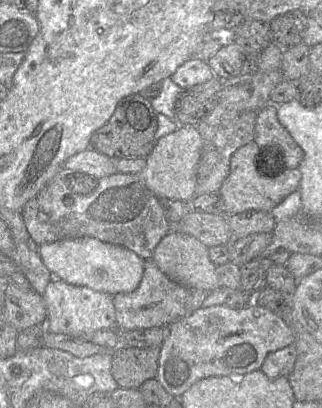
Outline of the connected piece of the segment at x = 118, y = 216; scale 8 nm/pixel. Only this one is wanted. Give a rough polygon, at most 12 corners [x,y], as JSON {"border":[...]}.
{"border":[[61,170],[20,211],[37,245],[89,236],[144,260],[171,230],[139,175],[80,195]]}

